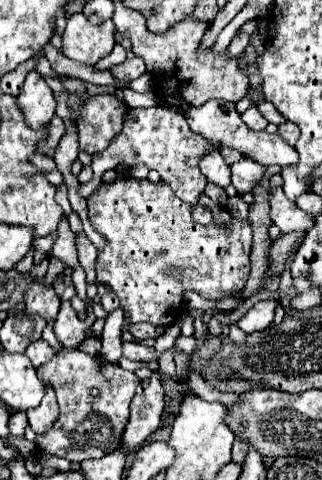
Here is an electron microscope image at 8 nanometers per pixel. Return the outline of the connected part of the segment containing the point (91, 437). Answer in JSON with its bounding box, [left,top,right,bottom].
[35,350,139,462]

